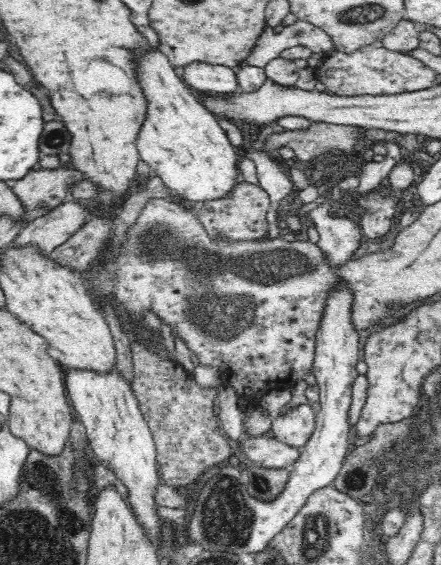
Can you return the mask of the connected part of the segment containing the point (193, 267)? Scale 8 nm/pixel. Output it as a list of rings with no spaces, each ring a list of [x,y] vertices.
[[[151,198],[147,200],[147,206],[142,208],[143,212],[139,214],[137,223],[130,229],[130,237],[122,249],[122,254],[119,259],[113,259],[113,256],[107,254],[104,261],[94,263],[90,270],[81,273],[82,280],[88,286],[91,296],[94,295],[98,300],[103,300],[109,297],[111,302],[118,300],[125,306],[125,310],[143,314],[144,310],[153,310],[157,313],[161,320],[167,321],[171,325],[173,335],[180,336],[183,339],[189,350],[192,352],[194,360],[199,360],[201,363],[213,365],[217,371],[221,372],[223,382],[229,386],[233,386],[237,390],[237,396],[241,400],[243,409],[248,409],[249,405],[254,405],[255,400],[261,400],[262,393],[267,389],[277,387],[285,388],[303,378],[303,371],[312,367],[314,340],[319,330],[319,318],[323,314],[323,306],[325,306],[325,296],[329,292],[329,288],[333,286],[333,274],[325,264],[323,264],[323,253],[319,251],[317,244],[311,244],[309,241],[296,241],[287,243],[282,237],[277,237],[273,232],[270,236],[260,240],[251,240],[251,242],[215,242],[205,229],[201,227],[201,223],[197,221],[197,217],[191,210],[179,207],[179,204],[173,203],[169,199]]]

